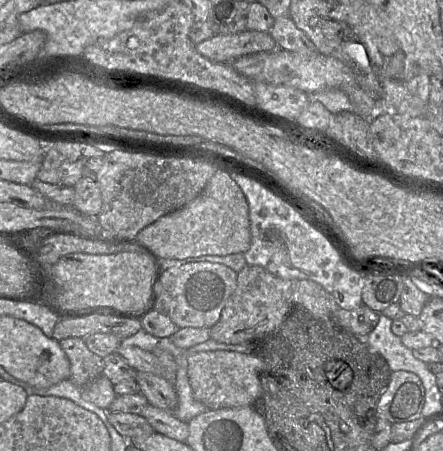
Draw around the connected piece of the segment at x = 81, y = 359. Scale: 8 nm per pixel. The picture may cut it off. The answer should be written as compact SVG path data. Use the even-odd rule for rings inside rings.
M69 337L59 341L70 362L69 380L83 388L102 375L103 358L93 353L80 337Z

